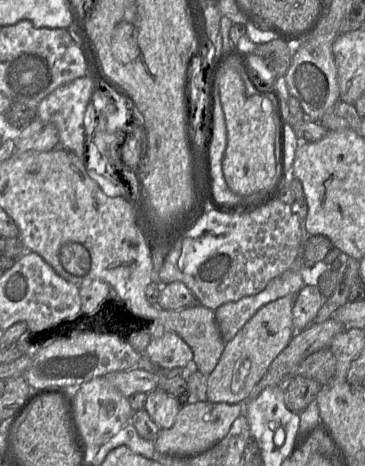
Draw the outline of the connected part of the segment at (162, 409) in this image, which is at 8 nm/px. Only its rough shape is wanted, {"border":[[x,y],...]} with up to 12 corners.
{"border":[[155,389],[144,409],[160,429],[170,428],[180,399]]}

